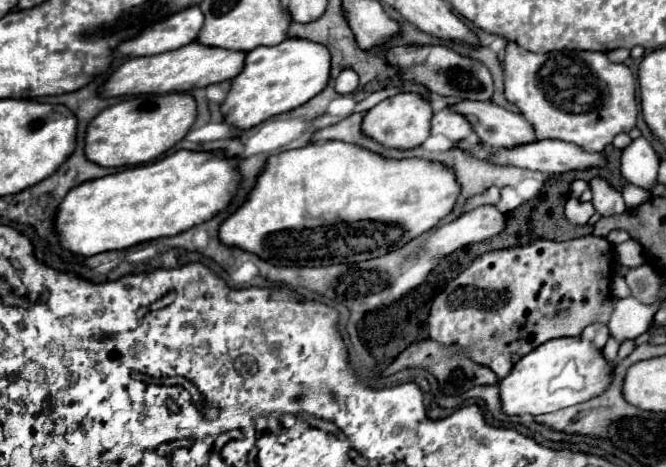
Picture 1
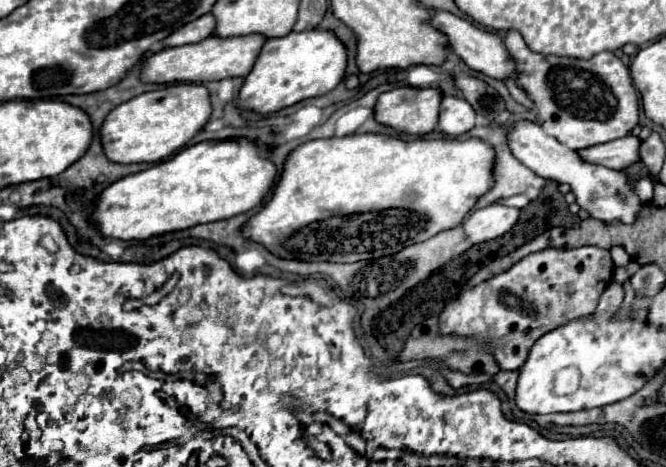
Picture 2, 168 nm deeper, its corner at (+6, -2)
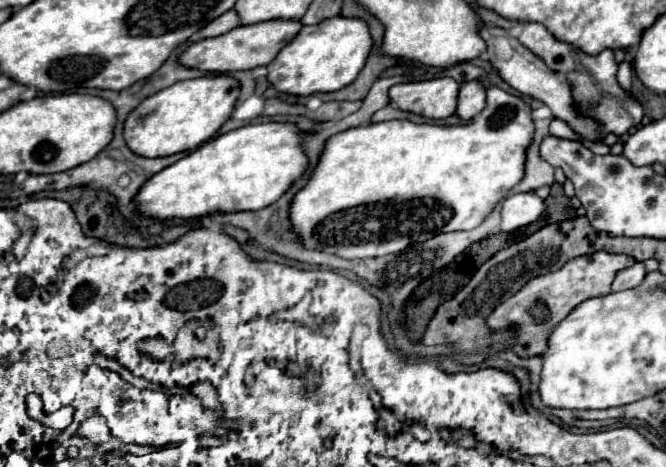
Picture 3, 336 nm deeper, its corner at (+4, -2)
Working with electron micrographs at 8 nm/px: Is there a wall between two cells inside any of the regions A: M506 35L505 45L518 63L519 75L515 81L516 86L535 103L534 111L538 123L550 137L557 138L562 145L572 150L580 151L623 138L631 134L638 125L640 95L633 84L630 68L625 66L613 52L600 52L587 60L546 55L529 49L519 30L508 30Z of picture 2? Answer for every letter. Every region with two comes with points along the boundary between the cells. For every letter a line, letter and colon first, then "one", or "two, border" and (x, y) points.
A: one

